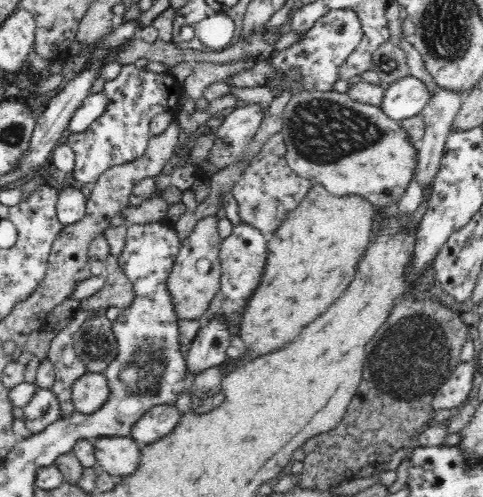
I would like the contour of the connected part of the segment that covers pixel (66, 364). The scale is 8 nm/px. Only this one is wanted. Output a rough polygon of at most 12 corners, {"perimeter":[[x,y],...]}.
{"perimeter":[[83,314],[50,341],[50,389],[63,416],[75,412],[71,384],[86,373],[74,348]]}

